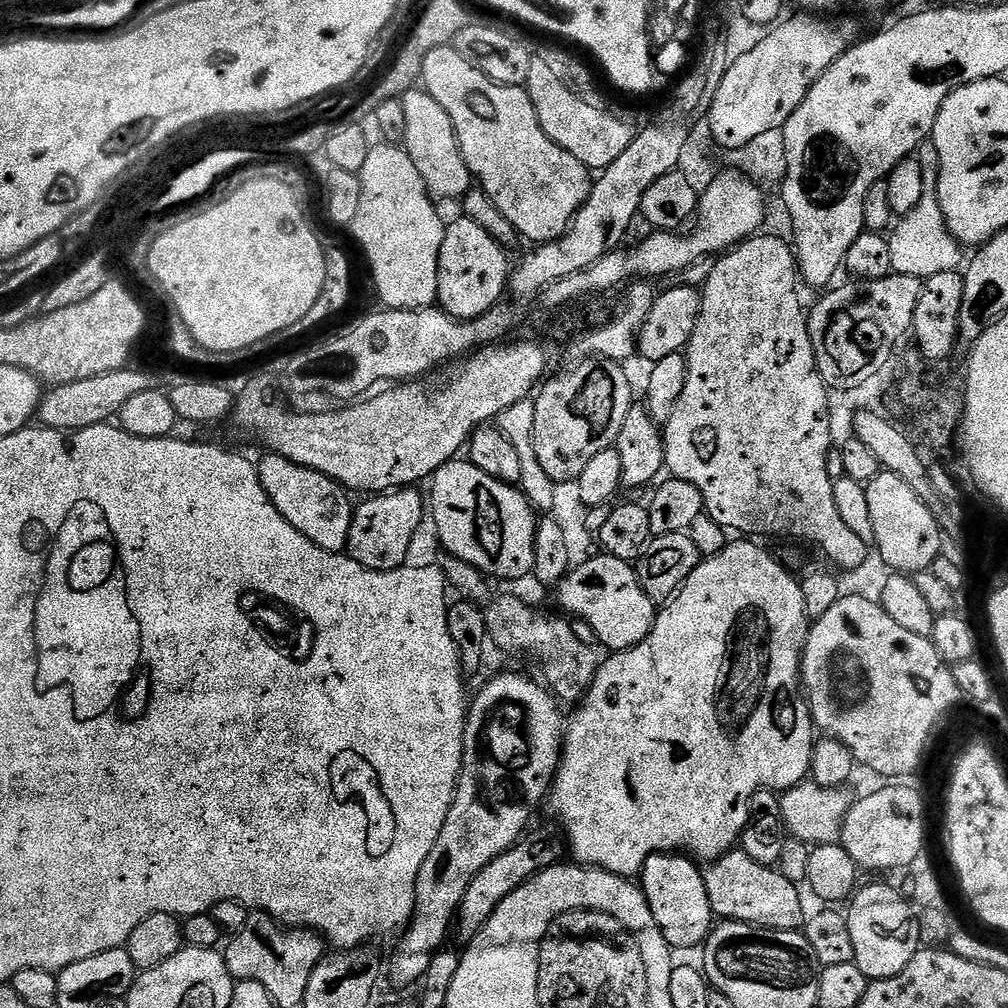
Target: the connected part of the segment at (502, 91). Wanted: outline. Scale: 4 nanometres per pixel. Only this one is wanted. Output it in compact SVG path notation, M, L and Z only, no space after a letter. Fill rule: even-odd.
M450 46L430 50L430 54L426 54L420 78L424 91L432 95L434 102L438 102L446 114L450 114L462 158L472 172L473 181L488 195L490 202L502 210L512 229L521 232L526 239L533 240L533 245L536 246L549 244L562 236L576 217L576 211L586 202L594 176L586 165L574 158L574 154L566 154L566 150L562 150L562 146L555 144L546 130L542 130L527 87L495 84L486 78L486 74L482 74L482 70L470 66L470 62L466 62L466 58L462 58L462 54Z

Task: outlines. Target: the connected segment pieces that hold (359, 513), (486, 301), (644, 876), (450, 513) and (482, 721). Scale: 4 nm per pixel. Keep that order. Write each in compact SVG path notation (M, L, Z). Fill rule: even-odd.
M409 486L399 490L393 490L387 494L376 494L365 504L357 503L352 513L350 522L350 532L346 555L349 560L353 560L357 566L369 568L375 572L389 572L395 568L405 567L408 551L412 548L412 539L416 536L416 531L420 528L420 523L426 520L426 500L416 493L415 487Z
M459 218L447 225L442 238L442 250L438 254L438 290L436 291L436 304L441 312L450 314L456 320L473 320L494 305L505 299L506 289L510 284L510 263L504 253L505 245L496 240L478 222L467 218Z
M661 854L646 858L644 869L640 871L638 883L644 889L644 897L666 938L668 947L699 949L707 940L714 927L714 917L710 898L706 894L706 882L703 871L684 854Z
M464 458L444 464L431 476L431 484L430 520L436 523L436 536L447 555L458 557L488 578L532 576L538 516L519 487L503 484Z
M504 672L501 676L496 676L476 697L471 697L470 707L466 712L464 721L464 757L462 758L462 770L460 771L460 781L454 794L454 802L450 806L450 814L446 814L446 822L442 822L442 834L438 834L438 842L434 842L434 850L430 850L430 855L426 857L426 862L422 862L422 870L418 870L416 879L416 909L412 912L412 919L408 922L408 927L403 929L399 937L400 945L396 948L396 957L392 960L392 980L396 984L412 984L423 981L426 970L430 966L432 956L435 952L441 951L445 947L444 939L448 932L453 929L456 914L460 910L462 894L466 894L466 886L474 882L474 874L482 870L482 866L490 866L498 854L505 852L510 845L515 844L525 832L529 831L533 823L532 815L539 810L547 801L548 793L552 790L552 781L556 778L556 767L560 764L560 749L564 747L564 729L566 727L565 713L560 713L561 705L555 696L548 691L543 683L531 680L528 676L519 676L516 672Z

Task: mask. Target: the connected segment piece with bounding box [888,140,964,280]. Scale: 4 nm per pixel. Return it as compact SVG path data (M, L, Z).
M924 141L916 151L916 159L922 166L923 192L922 199L914 206L910 214L901 217L889 235L890 262L894 274L910 274L921 280L933 277L934 274L957 271L964 262L962 246L949 234L945 216L937 200L938 152L934 144Z

